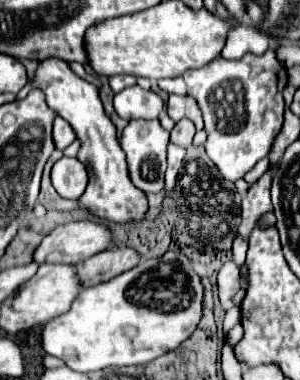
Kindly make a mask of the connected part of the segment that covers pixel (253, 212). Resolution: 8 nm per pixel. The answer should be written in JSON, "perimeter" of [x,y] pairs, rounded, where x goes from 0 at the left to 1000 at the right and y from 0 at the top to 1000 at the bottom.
{"perimeter":[[[893,447],[853,484],[833,489],[827,516],[807,526],[807,589],[793,595],[793,616],[827,632],[833,611],[853,600],[853,584],[867,568],[887,558],[907,558],[907,532],[900,532],[900,474],[907,474],[907,447]]]}

